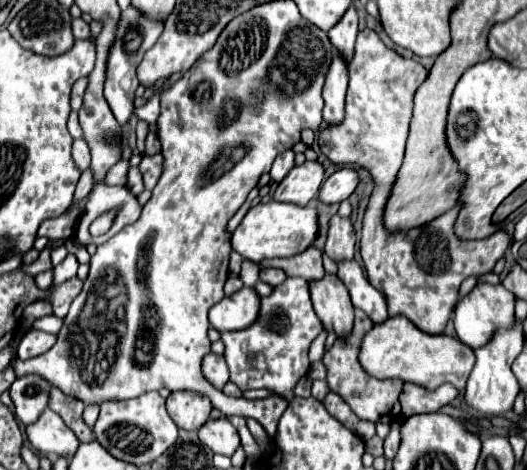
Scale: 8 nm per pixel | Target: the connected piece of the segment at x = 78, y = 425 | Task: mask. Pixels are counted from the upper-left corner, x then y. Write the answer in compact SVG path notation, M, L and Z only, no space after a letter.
M53 387L49 393L49 407L61 415L61 419L65 421L65 425L77 435L77 439L81 443L89 443L93 441L93 429L83 421L83 403L75 397L65 395L61 389Z

